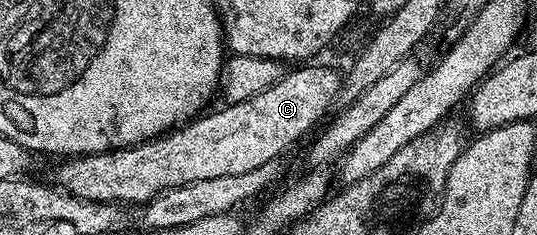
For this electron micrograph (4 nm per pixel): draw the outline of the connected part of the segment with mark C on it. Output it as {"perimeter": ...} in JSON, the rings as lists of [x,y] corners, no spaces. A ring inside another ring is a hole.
{"perimeter":[[[305,63],[300,67],[290,68],[279,79],[279,83],[267,87],[267,91],[259,91],[259,95],[251,95],[251,99],[226,104],[226,109],[217,109],[214,113],[206,112],[176,129],[169,130],[168,133],[138,145],[131,145],[128,149],[109,149],[105,153],[70,156],[62,160],[65,162],[54,171],[52,184],[79,199],[111,201],[140,207],[171,187],[183,187],[199,179],[216,179],[219,175],[243,175],[243,171],[255,171],[255,167],[263,167],[263,163],[280,158],[280,153],[311,128],[328,111],[333,100],[338,100],[343,84],[342,74],[313,64],[317,63]]]}

